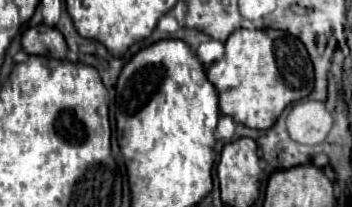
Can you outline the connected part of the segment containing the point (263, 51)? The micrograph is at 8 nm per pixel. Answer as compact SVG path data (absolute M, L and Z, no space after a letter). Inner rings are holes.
M238 29L226 45L226 53L208 67L208 81L218 91L220 111L252 129L270 129L286 105L310 95L314 69L302 41L276 29Z

